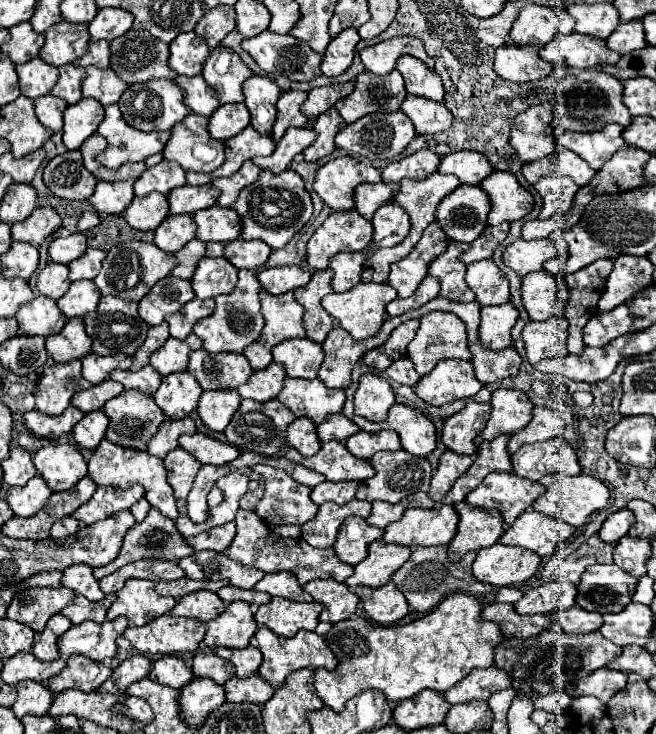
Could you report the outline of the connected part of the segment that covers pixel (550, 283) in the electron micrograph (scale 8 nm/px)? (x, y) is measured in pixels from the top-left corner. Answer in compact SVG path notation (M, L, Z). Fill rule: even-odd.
M548 271L528 273L522 279L522 303L532 321L544 321L554 315L556 293L560 277L552 277Z

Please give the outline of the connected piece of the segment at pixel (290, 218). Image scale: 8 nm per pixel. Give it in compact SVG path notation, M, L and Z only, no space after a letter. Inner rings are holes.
M292 169L274 175L272 171L262 171L260 177L240 191L232 209L242 219L242 239L260 239L272 249L282 249L294 233L298 233L312 215L312 201L304 189L304 181Z

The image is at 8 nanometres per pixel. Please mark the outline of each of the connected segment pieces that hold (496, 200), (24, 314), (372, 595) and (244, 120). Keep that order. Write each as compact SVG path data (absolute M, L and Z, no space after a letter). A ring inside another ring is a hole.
M494 171L480 183L480 187L490 197L488 225L498 225L502 221L512 223L532 211L532 195L508 171Z
M34 297L32 301L24 303L16 313L20 333L22 335L54 335L66 325L64 313L58 309L56 301L50 297Z
M394 583L378 589L356 587L354 593L360 597L366 617L378 625L394 625L408 613L408 603Z
M228 103L220 105L212 115L208 123L208 133L214 139L226 141L234 135L238 135L246 125L250 125L250 113L244 103Z

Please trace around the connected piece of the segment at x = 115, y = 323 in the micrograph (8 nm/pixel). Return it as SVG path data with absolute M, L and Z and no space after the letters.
M102 297L98 303L98 309L94 313L88 313L84 317L86 333L92 339L92 353L96 355L112 355L112 353L124 353L124 355L134 355L136 349L144 343L148 325L140 321L138 315L138 303L134 301L124 301L118 297Z

